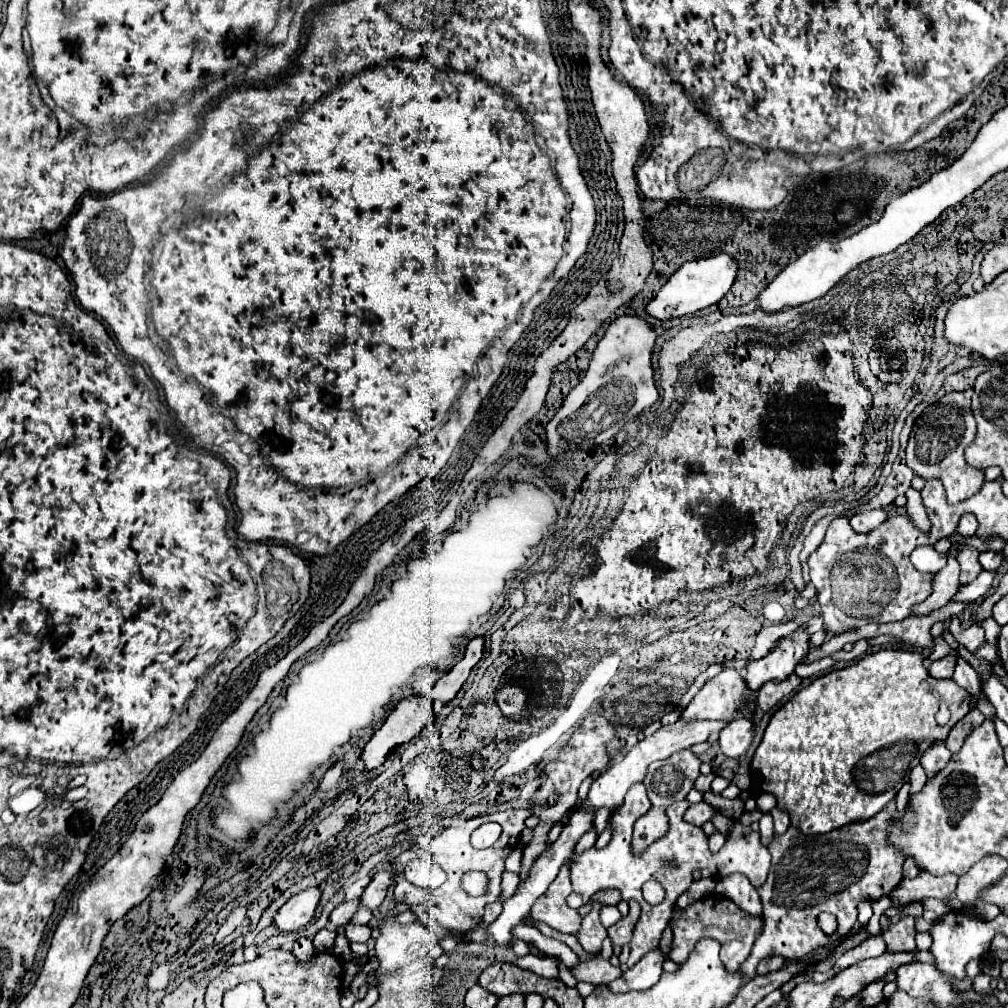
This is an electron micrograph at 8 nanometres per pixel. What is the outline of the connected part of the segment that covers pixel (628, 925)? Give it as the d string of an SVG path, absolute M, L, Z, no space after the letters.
M628 902L630 904L630 914L624 916L620 922L616 922L614 926L608 928L608 938L614 942L614 944L628 944L632 940L632 934L634 934L634 926L640 918L640 906L636 902Z

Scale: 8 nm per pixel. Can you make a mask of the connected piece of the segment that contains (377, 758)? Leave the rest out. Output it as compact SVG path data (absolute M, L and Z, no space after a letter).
M428 696L402 700L366 744L360 756L364 770L376 770L402 742L410 742L414 736L418 736L422 728L432 720L432 706L434 702Z

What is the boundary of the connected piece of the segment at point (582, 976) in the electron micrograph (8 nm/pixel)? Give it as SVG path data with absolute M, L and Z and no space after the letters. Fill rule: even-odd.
M600 956L592 958L592 960L586 960L586 962L578 962L576 966L568 968L568 970L572 972L572 976L576 980L590 982L594 986L598 986L598 984L610 984L612 980L616 980L622 974L620 968L612 966L608 960L604 960Z

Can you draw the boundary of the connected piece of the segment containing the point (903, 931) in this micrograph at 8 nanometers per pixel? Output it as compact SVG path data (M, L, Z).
M902 916L896 924L890 922L886 930L882 930L882 938L886 942L886 952L912 952L916 948L914 942L916 930L914 930L914 918Z

